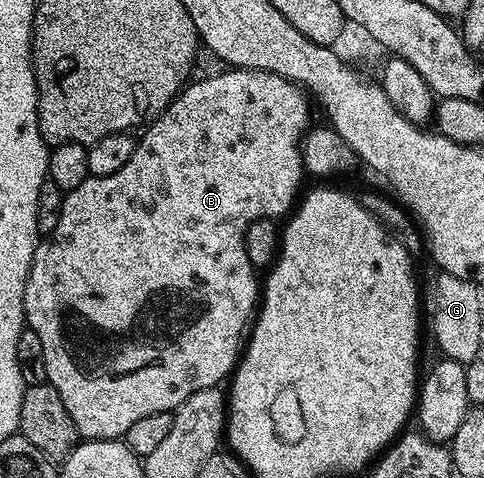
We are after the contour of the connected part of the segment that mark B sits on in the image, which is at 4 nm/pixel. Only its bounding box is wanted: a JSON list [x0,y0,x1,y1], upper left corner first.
[25,67,311,441]

